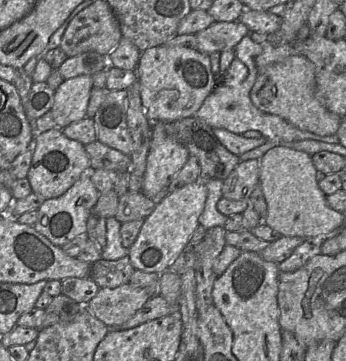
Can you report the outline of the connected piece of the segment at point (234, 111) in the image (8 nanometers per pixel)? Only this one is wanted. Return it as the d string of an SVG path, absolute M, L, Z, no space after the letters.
M246 35L238 43L234 50L235 57L243 62L248 68L247 78L237 85L218 84L211 94L205 99L202 106L196 113L196 117L206 122L212 129L223 128L235 134L243 135L246 131L259 131L266 142L240 155L239 163L252 159L260 160L261 157L272 147L277 146L277 142L290 142L298 140L314 139L319 141L318 135L299 129L280 116L266 113L258 109L251 101L250 93L255 84L259 69L255 63L256 58L262 53L262 43L255 42L250 35Z

